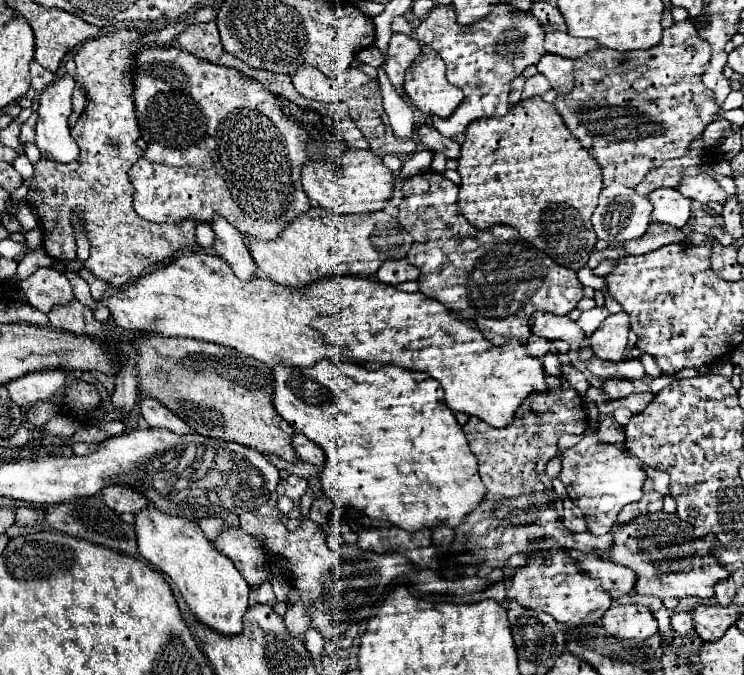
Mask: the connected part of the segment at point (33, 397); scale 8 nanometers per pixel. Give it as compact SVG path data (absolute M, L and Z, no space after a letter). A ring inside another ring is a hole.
M29 373L7 387L9 397L23 409L31 409L39 401L49 401L65 383L65 373Z

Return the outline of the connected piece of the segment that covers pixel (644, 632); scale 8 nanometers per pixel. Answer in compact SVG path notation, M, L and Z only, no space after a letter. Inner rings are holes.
M613 605L601 617L601 625L619 639L643 641L657 633L657 619L645 605Z

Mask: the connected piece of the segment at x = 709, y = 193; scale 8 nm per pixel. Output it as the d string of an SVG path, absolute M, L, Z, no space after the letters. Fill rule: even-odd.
M697 175L697 177L685 177L677 191L693 201L699 201L699 203L711 203L711 201L717 201L717 203L723 203L727 201L727 195L725 191L719 187L719 183L713 179L713 175Z

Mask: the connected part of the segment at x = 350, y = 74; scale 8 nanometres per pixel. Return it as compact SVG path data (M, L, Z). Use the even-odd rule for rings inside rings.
M301 65L295 75L291 77L295 89L305 97L305 99L313 99L313 101L323 101L323 103L335 103L335 101L343 101L349 109L351 119L355 121L355 125L359 127L359 131L363 133L363 137L367 139L369 147L379 153L379 155L387 155L387 153L399 153L403 151L405 141L397 139L391 131L389 125L389 117L383 109L383 99L381 99L381 87L377 79L367 77L365 73L361 73L357 67L349 67L345 73L341 73L339 77L331 79L327 75L323 75L319 69L313 69L309 65Z

